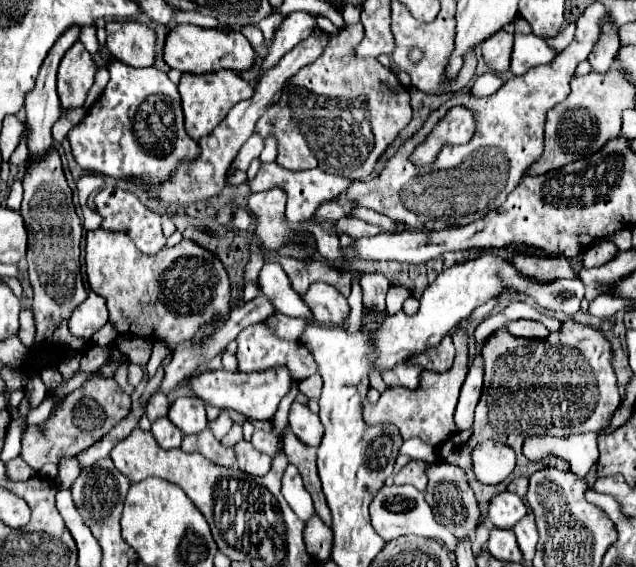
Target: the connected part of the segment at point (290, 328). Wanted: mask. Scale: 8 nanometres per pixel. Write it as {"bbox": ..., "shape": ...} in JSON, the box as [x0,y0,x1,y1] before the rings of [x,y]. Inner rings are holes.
{"bbox":[266,313,306,341],"shape":[[[274,313],[272,319],[268,319],[266,323],[268,323],[268,327],[274,327],[274,335],[282,335],[282,339],[286,339],[286,341],[296,341],[306,325],[304,319],[286,317],[282,313]]]}

